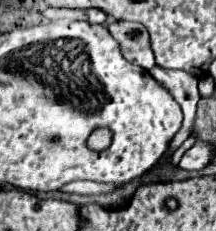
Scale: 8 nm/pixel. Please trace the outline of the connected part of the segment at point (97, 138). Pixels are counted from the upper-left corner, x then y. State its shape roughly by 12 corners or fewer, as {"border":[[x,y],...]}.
{"border":[[96,130],[88,146],[102,150],[110,144],[110,130]]}

